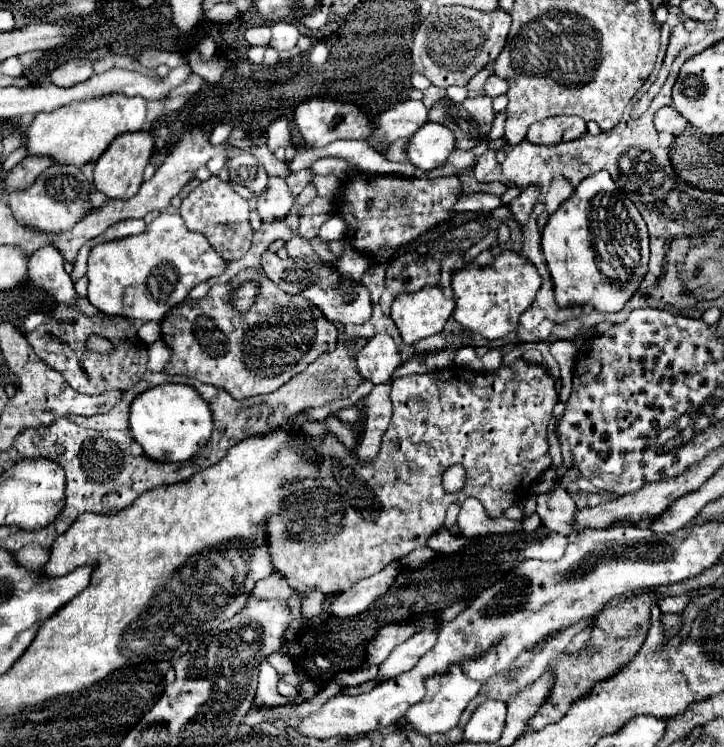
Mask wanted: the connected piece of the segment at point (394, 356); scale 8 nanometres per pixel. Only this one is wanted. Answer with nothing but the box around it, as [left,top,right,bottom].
[354,333,404,385]

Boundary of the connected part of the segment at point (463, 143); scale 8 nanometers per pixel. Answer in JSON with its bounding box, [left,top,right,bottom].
[428,97,496,149]

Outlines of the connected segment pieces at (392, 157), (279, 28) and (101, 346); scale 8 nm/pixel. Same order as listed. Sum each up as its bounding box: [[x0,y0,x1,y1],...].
[[386,141,406,163],[268,23,300,51],[87,337,112,353]]

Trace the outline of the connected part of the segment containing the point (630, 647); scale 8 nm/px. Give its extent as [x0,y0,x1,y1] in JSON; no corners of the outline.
[530,595,660,731]

